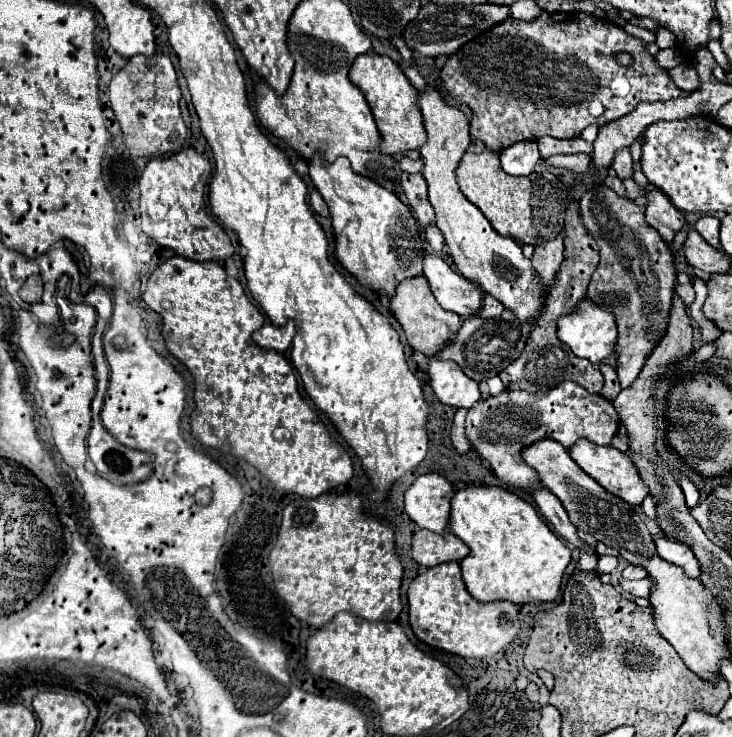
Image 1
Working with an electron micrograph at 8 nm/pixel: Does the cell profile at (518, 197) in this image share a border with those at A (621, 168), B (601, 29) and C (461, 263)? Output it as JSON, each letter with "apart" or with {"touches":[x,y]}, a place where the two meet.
{"A":"apart","B":{"touches":[486,146]},"C":{"touches":[476,205]}}

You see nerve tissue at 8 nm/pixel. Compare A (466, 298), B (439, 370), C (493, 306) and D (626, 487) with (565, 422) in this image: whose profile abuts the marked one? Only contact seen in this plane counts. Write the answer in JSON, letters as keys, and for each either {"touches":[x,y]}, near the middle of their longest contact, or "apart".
{"A":"apart","B":{"touches":[474,402]},"C":"apart","D":{"touches":[590,441]}}

